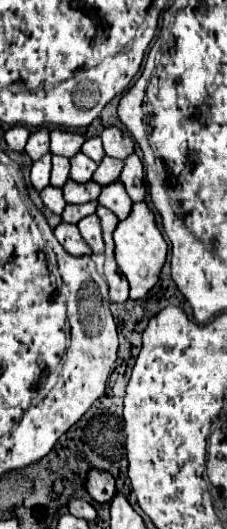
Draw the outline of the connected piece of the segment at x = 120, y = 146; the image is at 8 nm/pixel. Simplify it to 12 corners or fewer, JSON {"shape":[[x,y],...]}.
{"shape":[[109,126],[101,132],[107,156],[121,158],[133,152],[133,138]]}

